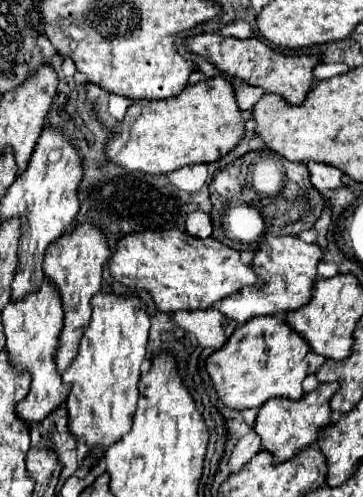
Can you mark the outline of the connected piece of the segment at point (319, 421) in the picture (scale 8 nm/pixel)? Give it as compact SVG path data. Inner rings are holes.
M322 383L316 391L306 393L302 399L270 399L260 407L254 431L262 437L262 449L272 451L276 461L288 461L302 449L310 447L318 439L318 431L322 427L332 425L332 409L330 409L330 399L340 389L338 383Z

